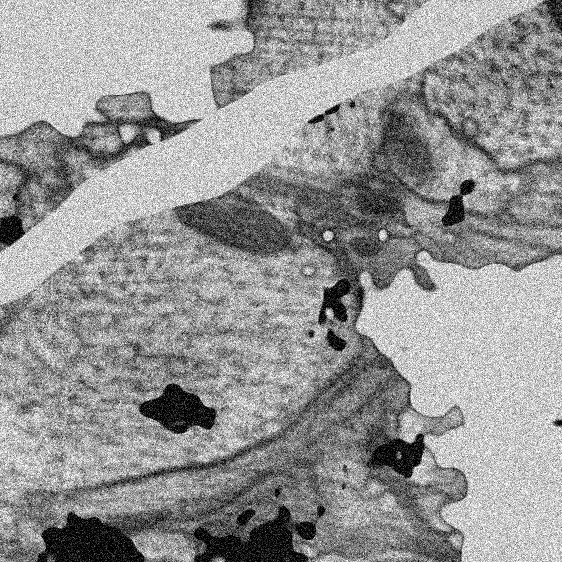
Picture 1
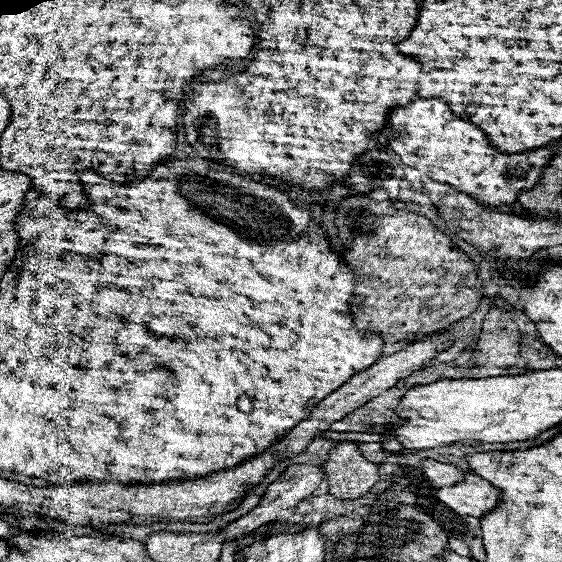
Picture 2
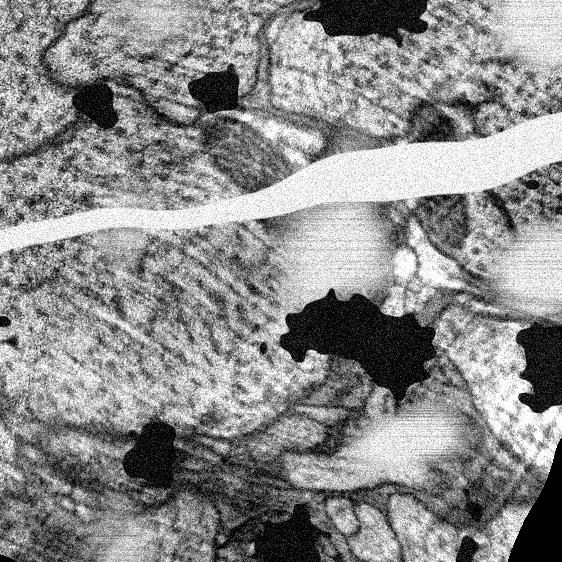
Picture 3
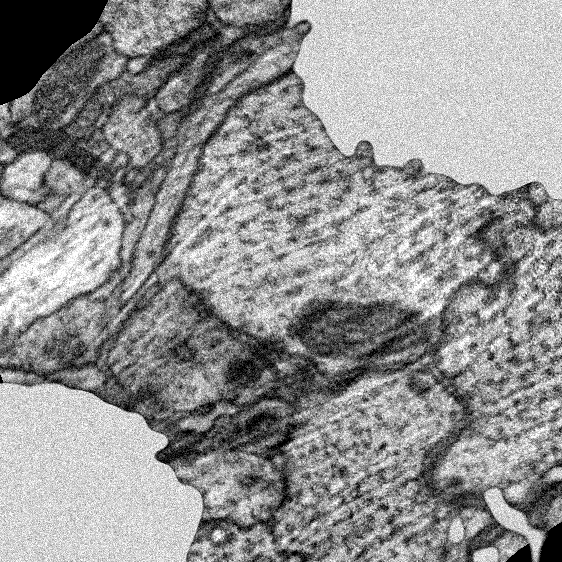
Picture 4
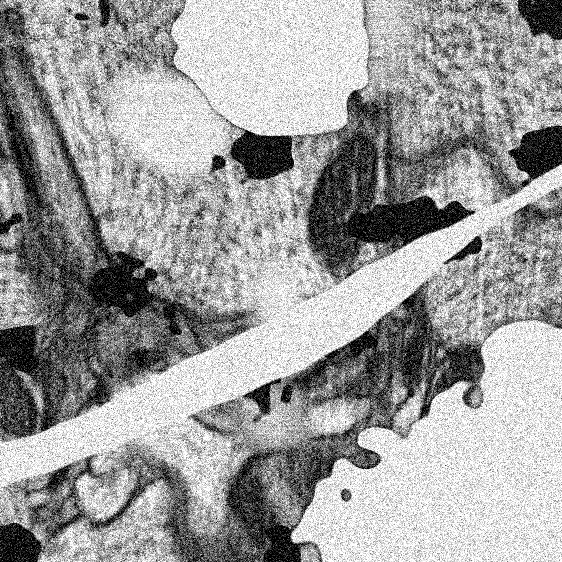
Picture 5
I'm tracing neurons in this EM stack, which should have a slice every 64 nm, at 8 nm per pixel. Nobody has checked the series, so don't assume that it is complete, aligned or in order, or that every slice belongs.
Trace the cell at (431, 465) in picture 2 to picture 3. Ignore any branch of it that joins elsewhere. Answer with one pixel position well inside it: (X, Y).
(341, 511)

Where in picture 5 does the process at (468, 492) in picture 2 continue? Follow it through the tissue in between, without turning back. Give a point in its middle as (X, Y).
(100, 500)

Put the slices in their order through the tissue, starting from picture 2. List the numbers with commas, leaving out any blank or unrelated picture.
2, 4, 1, 5, 3

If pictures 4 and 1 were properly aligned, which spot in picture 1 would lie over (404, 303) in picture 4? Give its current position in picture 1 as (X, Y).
(179, 218)

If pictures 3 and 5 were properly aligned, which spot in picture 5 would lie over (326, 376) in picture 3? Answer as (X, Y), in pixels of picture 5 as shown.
(225, 313)

